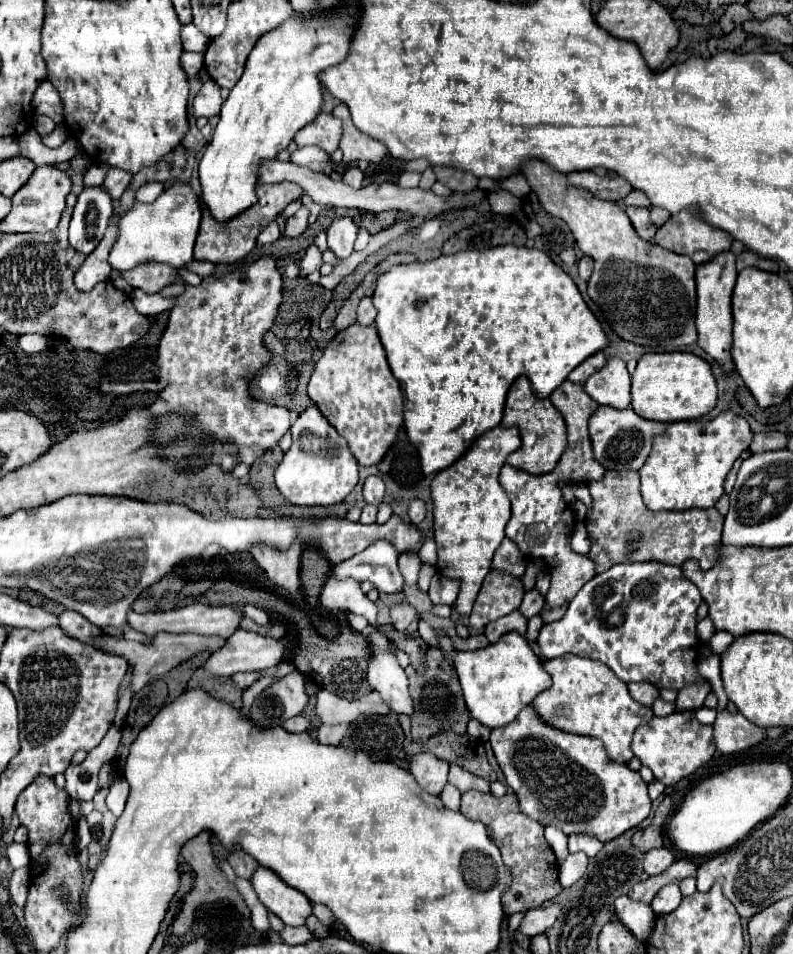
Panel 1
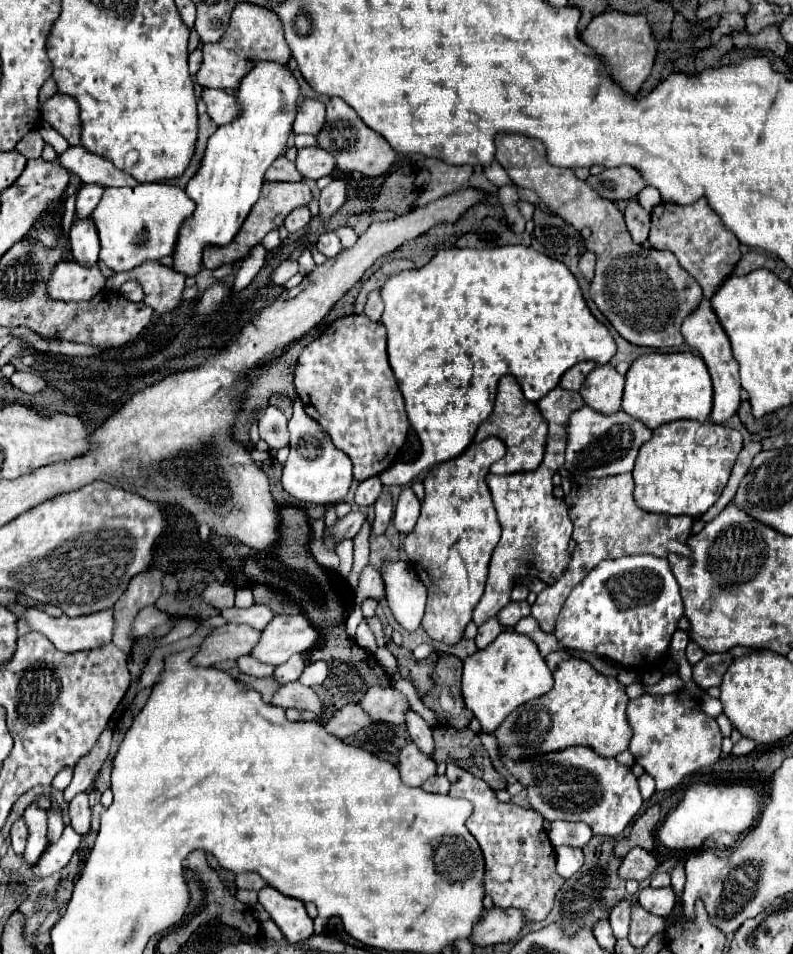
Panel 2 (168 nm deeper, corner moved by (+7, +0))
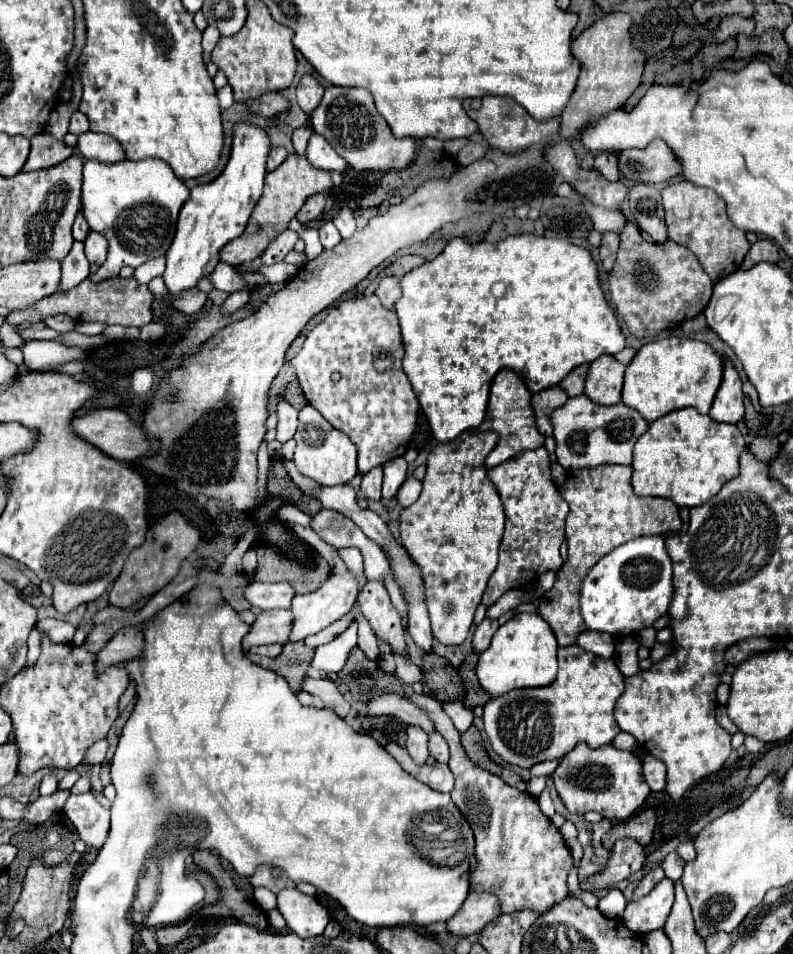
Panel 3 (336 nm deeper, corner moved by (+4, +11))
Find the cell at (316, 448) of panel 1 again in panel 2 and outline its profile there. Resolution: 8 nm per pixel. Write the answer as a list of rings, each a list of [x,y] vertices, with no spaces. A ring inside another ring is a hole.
[[[299,399],[293,403],[293,417],[289,419],[289,433],[291,433],[291,453],[287,463],[283,465],[283,489],[293,495],[299,501],[305,503],[317,503],[317,505],[335,505],[343,501],[343,497],[349,491],[349,485],[353,481],[351,475],[351,459],[333,445],[333,441],[327,437],[323,427],[313,421]]]

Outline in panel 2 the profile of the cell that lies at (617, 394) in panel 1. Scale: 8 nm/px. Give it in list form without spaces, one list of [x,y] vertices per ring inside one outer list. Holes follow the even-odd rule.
[[[597,365],[585,379],[581,387],[581,397],[585,405],[599,413],[617,413],[621,409],[623,397],[623,377],[613,365]]]

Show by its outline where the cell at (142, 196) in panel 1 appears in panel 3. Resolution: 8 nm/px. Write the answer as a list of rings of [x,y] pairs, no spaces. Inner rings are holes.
[[[84,132],[82,136],[78,136],[76,148],[86,160],[96,160],[96,162],[104,162],[104,164],[114,164],[114,162],[126,160],[126,154],[124,154],[120,142],[108,134]]]

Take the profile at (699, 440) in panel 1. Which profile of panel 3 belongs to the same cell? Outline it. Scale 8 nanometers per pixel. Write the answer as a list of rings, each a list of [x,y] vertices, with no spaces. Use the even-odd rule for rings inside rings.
[[[694,408],[674,410],[652,422],[634,446],[634,494],[670,498],[680,508],[696,508],[738,474],[742,448],[746,448],[746,440],[736,424],[714,422]]]

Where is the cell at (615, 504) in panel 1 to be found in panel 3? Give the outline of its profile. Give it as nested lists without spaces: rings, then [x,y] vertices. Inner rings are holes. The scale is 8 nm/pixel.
[[[596,466],[570,470],[566,482],[560,486],[562,498],[570,506],[570,514],[566,518],[566,540],[568,540],[568,560],[556,572],[556,582],[552,590],[544,594],[540,600],[540,614],[552,626],[558,644],[570,646],[576,636],[586,630],[578,612],[578,588],[582,584],[580,578],[610,550],[616,546],[638,538],[638,536],[654,536],[666,532],[678,532],[682,526],[678,506],[666,498],[640,498],[632,490],[632,466]]]

